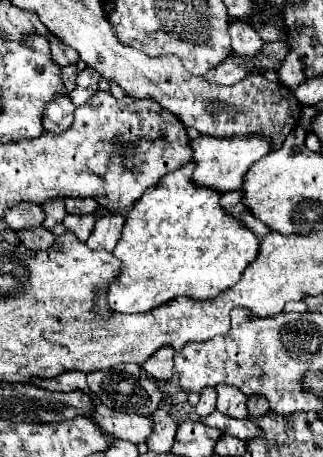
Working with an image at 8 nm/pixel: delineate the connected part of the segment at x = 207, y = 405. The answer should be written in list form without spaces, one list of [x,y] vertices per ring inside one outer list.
[[[205,388],[203,392],[201,392],[201,400],[199,400],[199,404],[197,404],[197,416],[209,416],[213,410],[215,410],[215,402],[217,402],[217,392],[215,392],[215,388]]]

